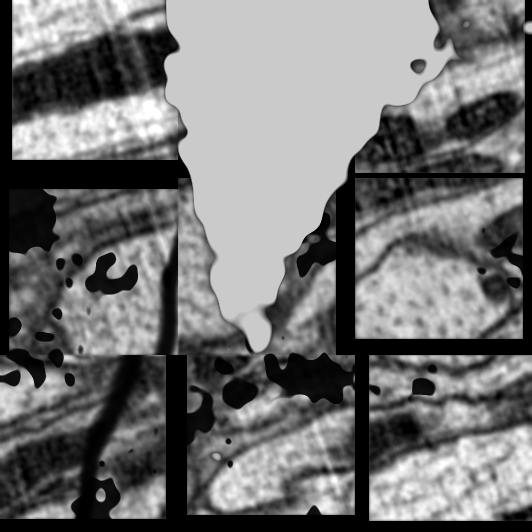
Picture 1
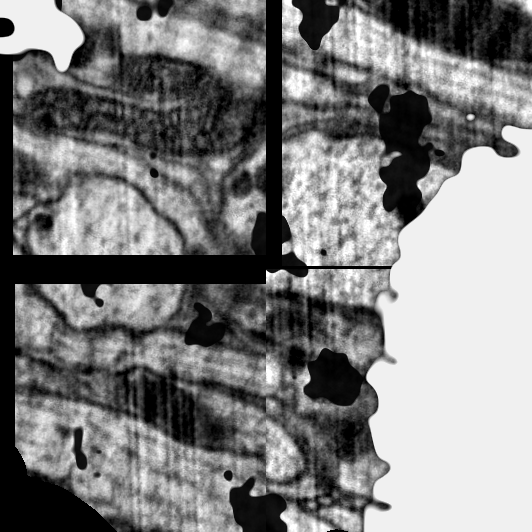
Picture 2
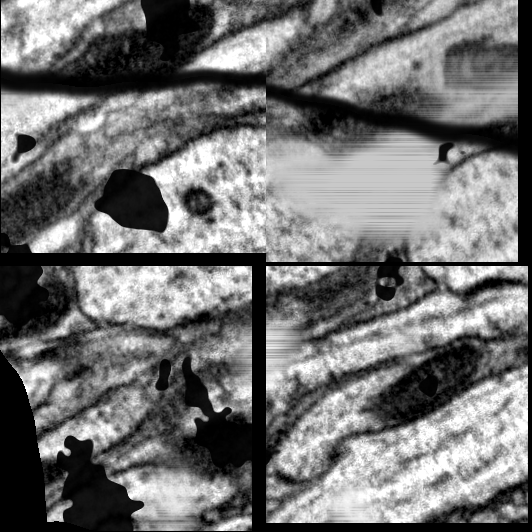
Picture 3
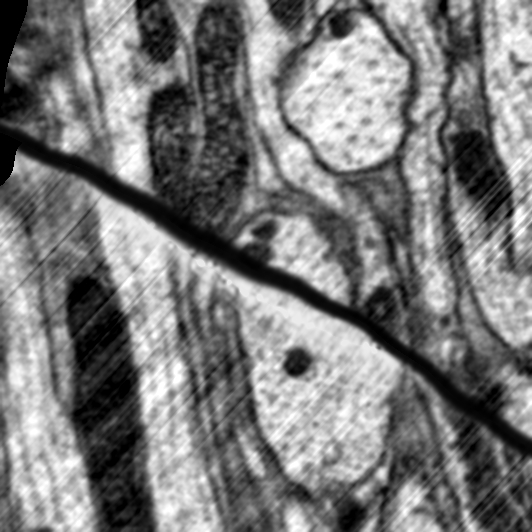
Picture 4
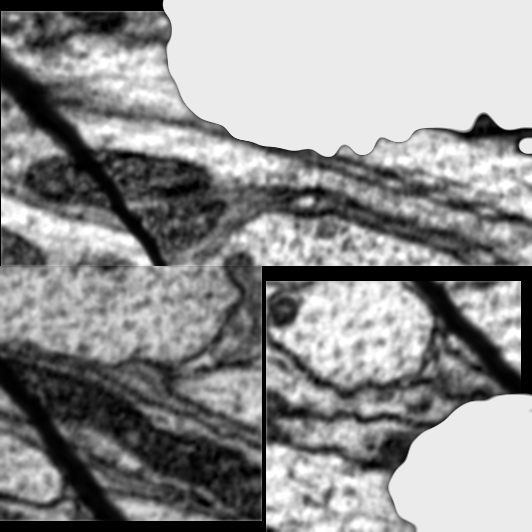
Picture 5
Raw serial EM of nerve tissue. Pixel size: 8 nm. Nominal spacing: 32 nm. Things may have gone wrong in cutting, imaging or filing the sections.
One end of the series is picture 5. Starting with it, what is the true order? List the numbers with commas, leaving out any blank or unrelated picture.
5, 1, 4, 2, 3

